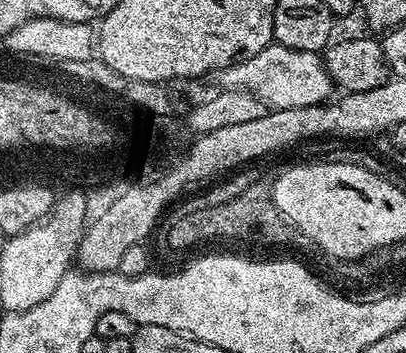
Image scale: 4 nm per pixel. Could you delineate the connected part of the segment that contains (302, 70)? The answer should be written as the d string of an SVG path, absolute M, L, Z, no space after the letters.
M275 41L262 49L262 53L254 53L254 57L219 72L218 79L221 88L247 91L255 99L262 100L265 108L273 111L302 109L306 105L326 103L333 98L334 92L330 73L324 68L323 58L317 52L290 49Z

